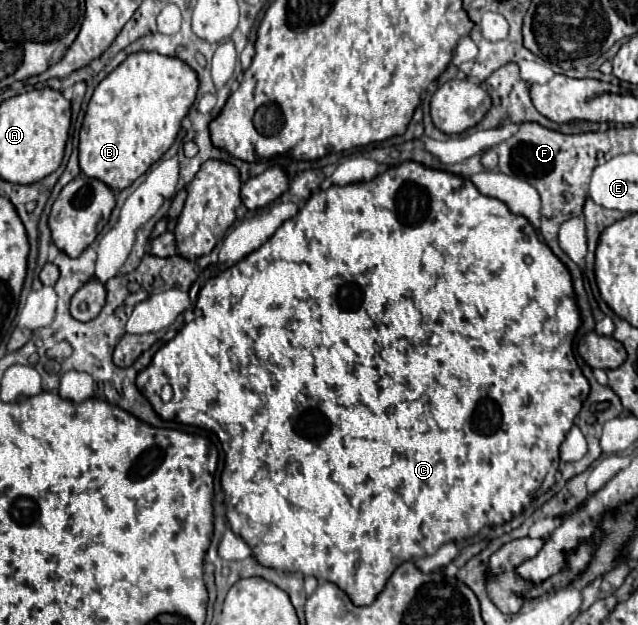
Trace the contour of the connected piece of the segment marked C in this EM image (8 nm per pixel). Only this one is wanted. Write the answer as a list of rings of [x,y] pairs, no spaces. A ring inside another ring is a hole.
[[[407,161],[401,165],[389,167],[385,173],[377,175],[371,181],[349,183],[343,187],[331,185],[325,191],[313,193],[307,199],[307,203],[299,209],[299,213],[295,217],[287,219],[265,245],[261,245],[259,249],[255,249],[253,253],[249,253],[247,257],[243,257],[235,265],[225,267],[221,273],[211,277],[199,291],[199,299],[195,303],[195,319],[189,321],[171,341],[167,341],[153,355],[149,367],[145,367],[137,375],[137,387],[149,399],[149,403],[161,415],[161,419],[179,421],[185,425],[197,425],[197,427],[213,431],[219,437],[221,447],[225,451],[225,469],[221,475],[221,487],[225,491],[227,521],[229,521],[233,533],[243,537],[243,541],[251,547],[253,555],[257,557],[257,561],[261,565],[277,569],[277,571],[289,571],[289,573],[301,571],[303,575],[313,575],[317,579],[331,581],[331,583],[339,585],[351,597],[351,601],[355,605],[371,605],[375,601],[377,593],[381,593],[381,589],[385,587],[385,581],[397,569],[397,565],[411,561],[411,559],[433,555],[443,543],[469,539],[475,533],[479,533],[485,525],[503,525],[503,523],[511,521],[515,515],[519,515],[523,511],[525,505],[529,505],[535,497],[543,495],[555,483],[555,475],[559,469],[559,445],[565,439],[567,431],[573,427],[577,413],[581,411],[581,395],[583,395],[583,401],[589,395],[589,381],[585,379],[581,367],[577,365],[575,353],[573,353],[573,339],[575,339],[575,333],[579,327],[581,327],[581,313],[577,307],[569,269],[539,239],[537,231],[527,221],[527,217],[515,215],[509,211],[509,207],[503,201],[479,193],[479,189],[465,177],[459,177],[455,173],[441,171],[441,169],[429,169],[417,161]],[[525,255],[529,255],[535,261],[525,265],[525,261],[523,261]],[[293,321],[321,321],[321,325],[293,325]],[[165,383],[169,383],[173,387],[173,399],[169,403],[161,401],[161,387]],[[281,537],[285,537],[285,565],[281,565]]]

